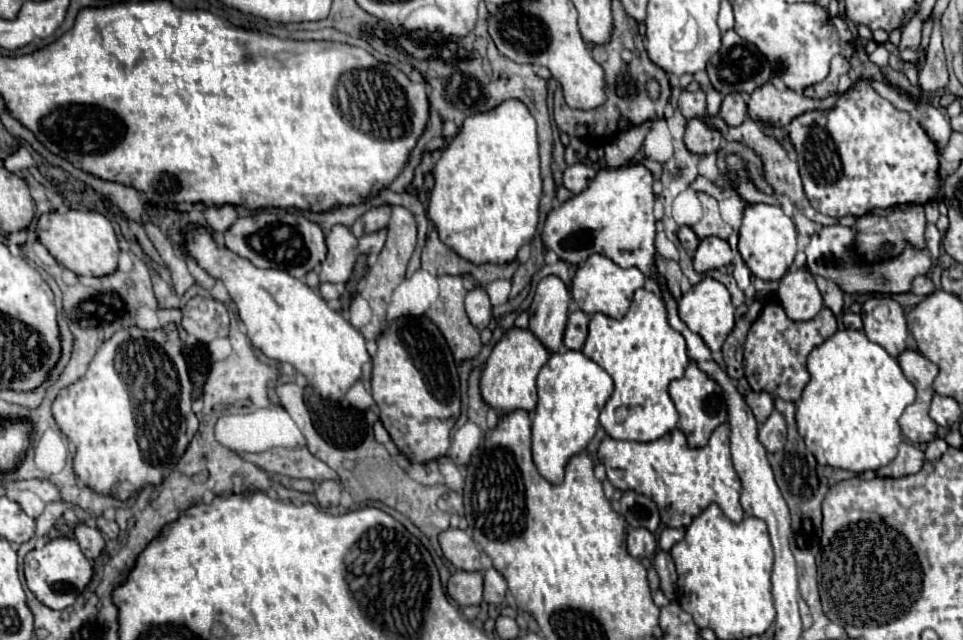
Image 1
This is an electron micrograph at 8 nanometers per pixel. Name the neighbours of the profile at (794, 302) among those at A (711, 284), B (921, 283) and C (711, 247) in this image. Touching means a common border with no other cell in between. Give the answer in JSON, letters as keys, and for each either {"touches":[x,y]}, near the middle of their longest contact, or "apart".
{"A":"apart","B":"apart","C":"apart"}

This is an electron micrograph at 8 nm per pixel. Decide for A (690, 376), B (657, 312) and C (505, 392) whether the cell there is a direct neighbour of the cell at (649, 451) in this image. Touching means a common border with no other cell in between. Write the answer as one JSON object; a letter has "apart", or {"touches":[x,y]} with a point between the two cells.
{"A":{"touches":[698,446]},"B":{"touches":[641,441]},"C":"apart"}

